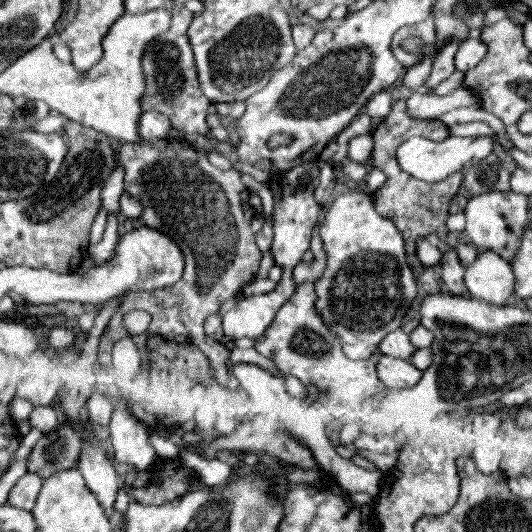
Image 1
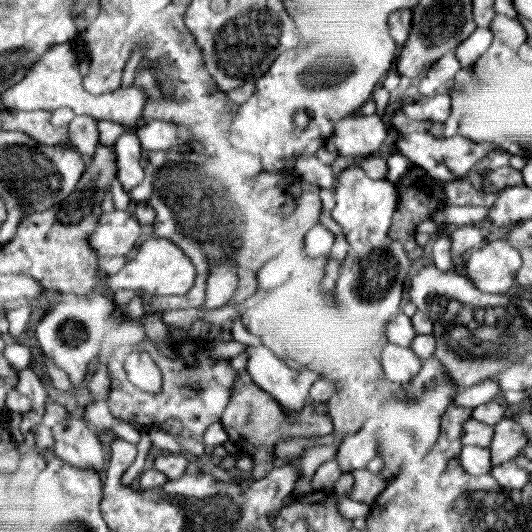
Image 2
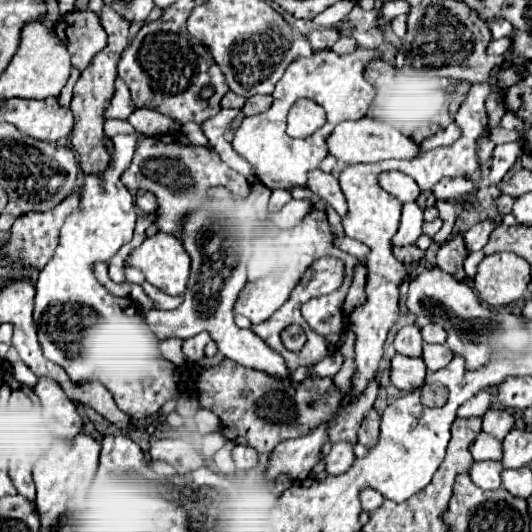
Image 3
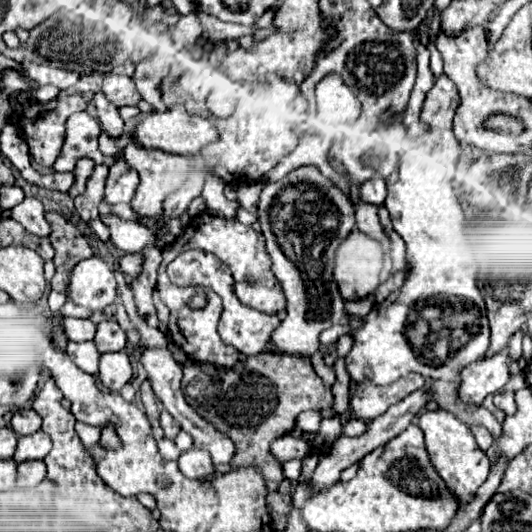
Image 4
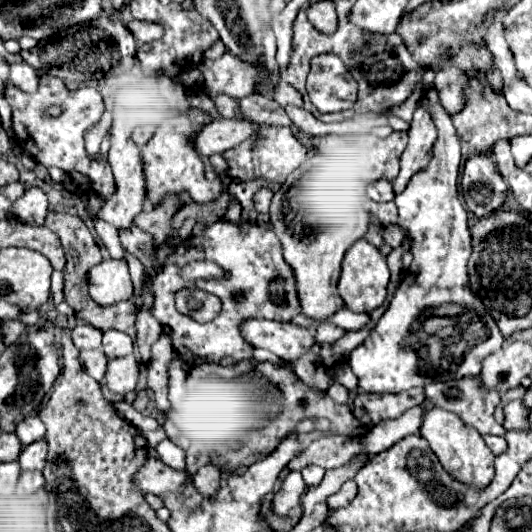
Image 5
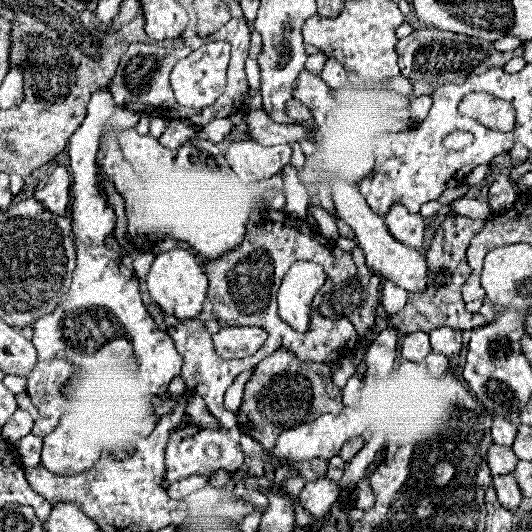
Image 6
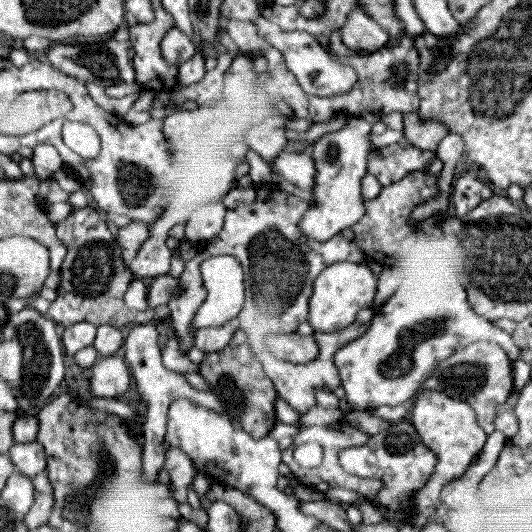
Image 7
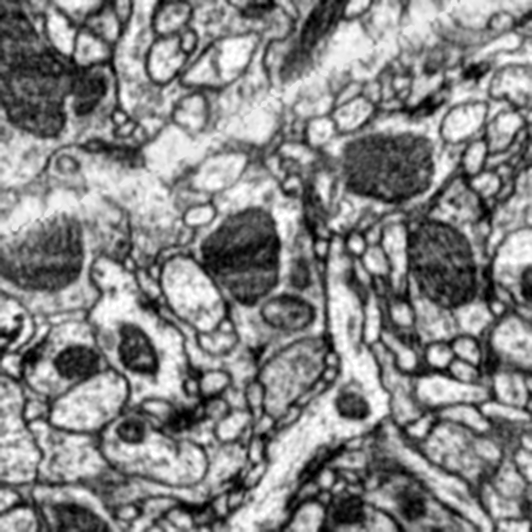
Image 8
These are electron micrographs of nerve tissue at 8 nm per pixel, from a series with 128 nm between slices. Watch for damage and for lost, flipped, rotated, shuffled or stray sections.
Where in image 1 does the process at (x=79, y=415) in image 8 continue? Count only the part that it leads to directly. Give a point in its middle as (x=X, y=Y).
(x=69, y=521)

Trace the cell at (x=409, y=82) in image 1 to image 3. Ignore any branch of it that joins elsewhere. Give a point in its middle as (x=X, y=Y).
(x=446, y=39)

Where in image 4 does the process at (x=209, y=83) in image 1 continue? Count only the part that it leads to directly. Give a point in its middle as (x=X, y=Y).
(x=278, y=64)

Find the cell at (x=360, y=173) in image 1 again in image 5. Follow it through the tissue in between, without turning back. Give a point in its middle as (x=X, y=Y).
(x=126, y=202)

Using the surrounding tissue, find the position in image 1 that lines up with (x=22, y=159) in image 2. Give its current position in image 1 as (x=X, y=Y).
(x=3, y=149)

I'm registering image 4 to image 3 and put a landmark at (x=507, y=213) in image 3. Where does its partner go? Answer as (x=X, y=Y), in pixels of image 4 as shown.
(x=16, y=208)

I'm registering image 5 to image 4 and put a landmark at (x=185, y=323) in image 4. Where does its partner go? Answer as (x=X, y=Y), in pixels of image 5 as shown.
(x=193, y=328)

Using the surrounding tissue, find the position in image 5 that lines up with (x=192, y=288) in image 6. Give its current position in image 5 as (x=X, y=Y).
(x=339, y=288)

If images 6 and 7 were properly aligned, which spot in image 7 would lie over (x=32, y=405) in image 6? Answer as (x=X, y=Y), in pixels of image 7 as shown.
(x=501, y=401)

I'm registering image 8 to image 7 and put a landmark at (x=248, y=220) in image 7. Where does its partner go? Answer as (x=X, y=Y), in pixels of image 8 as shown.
(x=276, y=210)

